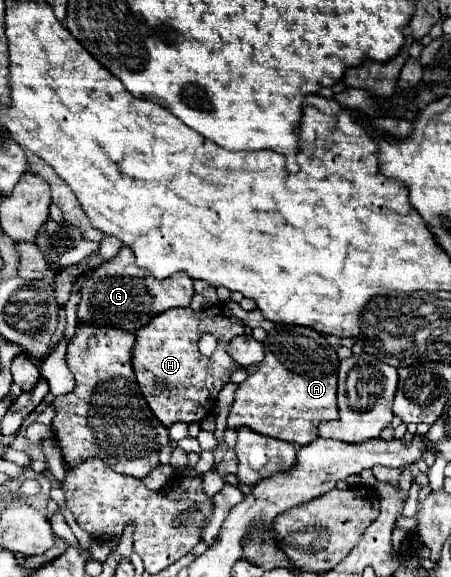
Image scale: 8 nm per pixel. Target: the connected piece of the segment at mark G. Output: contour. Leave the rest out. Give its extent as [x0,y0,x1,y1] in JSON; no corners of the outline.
[77,246,193,332]

